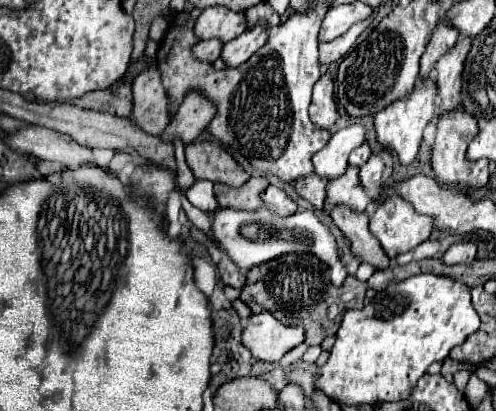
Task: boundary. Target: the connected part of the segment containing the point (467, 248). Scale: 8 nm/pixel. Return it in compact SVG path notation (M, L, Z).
M455 242L445 254L443 254L443 262L445 264L465 264L469 262L469 256L475 256L477 246L473 242Z

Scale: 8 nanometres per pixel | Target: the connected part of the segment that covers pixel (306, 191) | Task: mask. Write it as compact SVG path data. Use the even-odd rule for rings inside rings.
M317 174L303 176L303 178L295 180L297 194L303 196L305 200L309 200L317 210L323 210L323 204L325 204L325 186L327 186L327 178L321 178Z

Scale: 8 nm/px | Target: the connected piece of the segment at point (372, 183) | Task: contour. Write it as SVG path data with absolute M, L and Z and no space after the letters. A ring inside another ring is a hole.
M381 150L377 154L371 154L371 158L359 168L361 184L367 194L375 194L379 186L383 186L393 172L393 154L389 150Z

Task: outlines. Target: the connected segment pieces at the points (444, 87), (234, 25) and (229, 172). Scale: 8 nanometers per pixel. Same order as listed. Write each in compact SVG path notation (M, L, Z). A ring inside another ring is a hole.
M461 36L453 48L449 48L435 64L435 80L439 86L441 110L457 108L459 92L461 92L461 72L465 56L471 48L471 38Z
M211 6L195 22L195 34L201 40L221 38L223 42L233 40L243 30L247 30L245 12L235 12L225 6Z
M211 140L191 142L185 146L185 154L187 154L187 164L197 180L223 182L239 188L249 178L249 174L217 142Z

